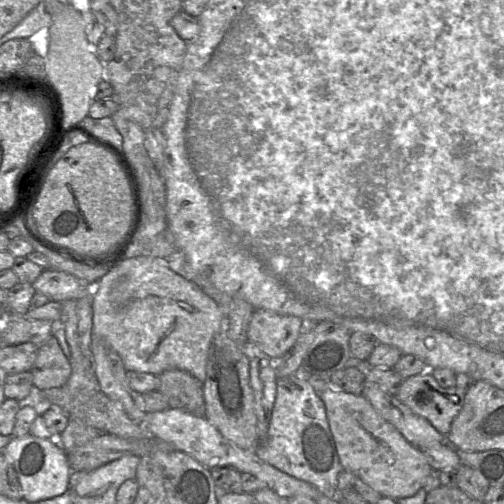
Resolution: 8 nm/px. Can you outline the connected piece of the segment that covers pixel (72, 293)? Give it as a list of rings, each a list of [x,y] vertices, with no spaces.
[[[44,269],[32,283],[36,292],[40,292],[50,300],[77,300],[91,295],[93,285],[67,272]]]

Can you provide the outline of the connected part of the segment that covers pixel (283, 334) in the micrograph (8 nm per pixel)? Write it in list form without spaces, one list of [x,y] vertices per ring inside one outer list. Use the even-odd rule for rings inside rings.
[[[256,309],[249,325],[248,339],[267,358],[277,362],[289,352],[305,330],[304,320],[299,317]]]

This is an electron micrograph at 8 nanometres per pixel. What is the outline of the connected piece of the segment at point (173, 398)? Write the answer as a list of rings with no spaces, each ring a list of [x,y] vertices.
[[[168,370],[159,376],[158,390],[164,395],[169,408],[180,409],[196,416],[205,417],[206,405],[203,382],[183,370]]]

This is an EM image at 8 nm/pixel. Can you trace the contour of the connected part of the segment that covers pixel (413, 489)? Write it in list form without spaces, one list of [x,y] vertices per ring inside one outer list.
[[[331,380],[307,381],[325,405],[327,420],[343,470],[356,475],[382,497],[393,500],[412,497],[424,487],[427,477],[435,470],[430,466],[423,452],[409,443],[396,428],[385,421],[363,395],[346,393]]]

